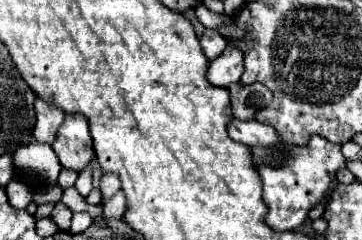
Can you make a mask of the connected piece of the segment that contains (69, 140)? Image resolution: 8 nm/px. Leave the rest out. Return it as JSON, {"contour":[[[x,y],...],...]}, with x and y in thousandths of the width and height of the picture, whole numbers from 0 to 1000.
{"contour":[[[182,479],[177,513],[155,546],[155,588],[144,596],[171,696],[221,713],[260,663],[254,563],[243,504],[221,479]]]}

